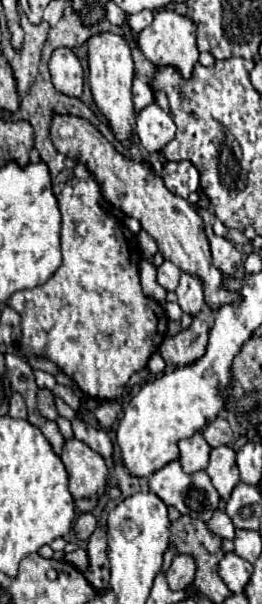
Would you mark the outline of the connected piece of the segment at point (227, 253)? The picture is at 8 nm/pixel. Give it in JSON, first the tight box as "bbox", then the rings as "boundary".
{"bbox":[210,235,242,277],"boundary":[[[214,235],[214,237],[210,237],[210,251],[212,251],[214,265],[222,271],[222,275],[232,277],[242,261],[242,255],[236,249],[236,245],[224,237]]]}

